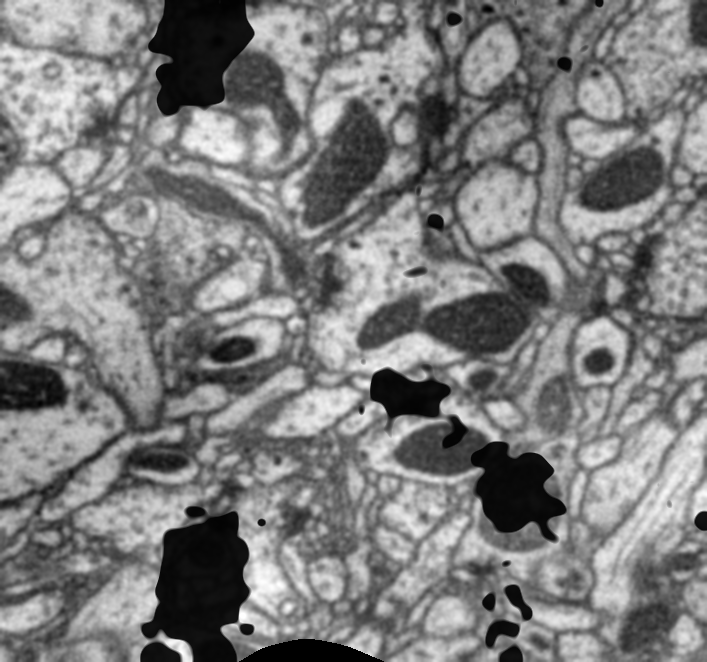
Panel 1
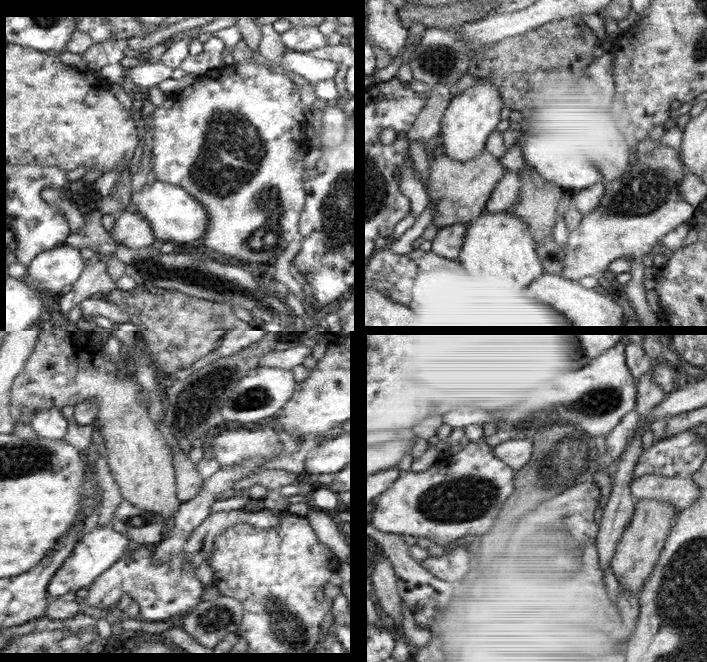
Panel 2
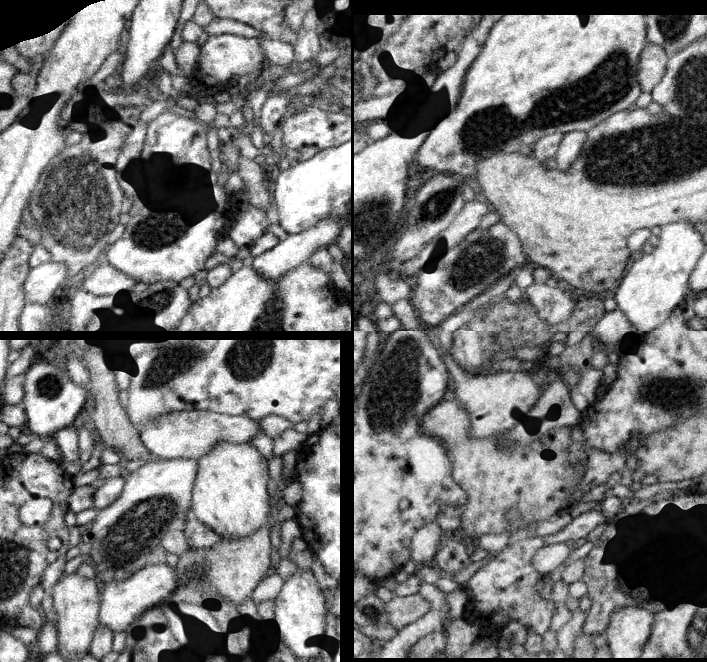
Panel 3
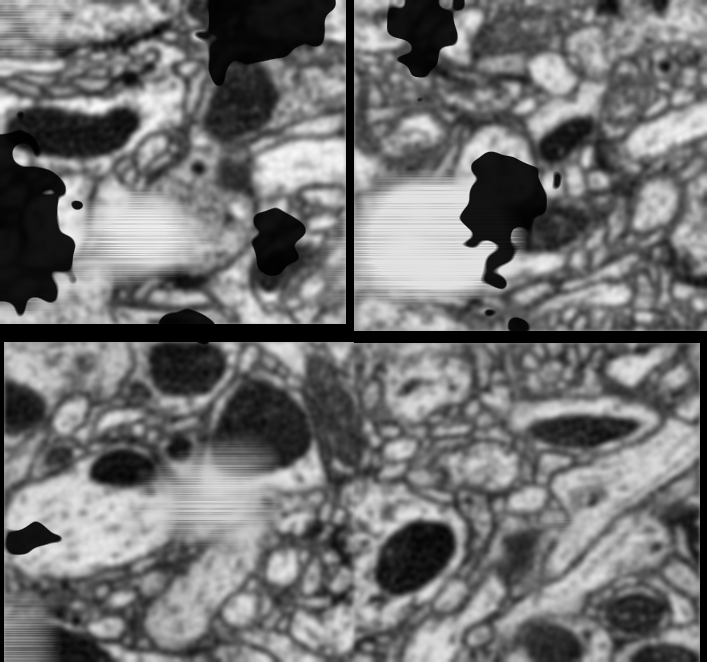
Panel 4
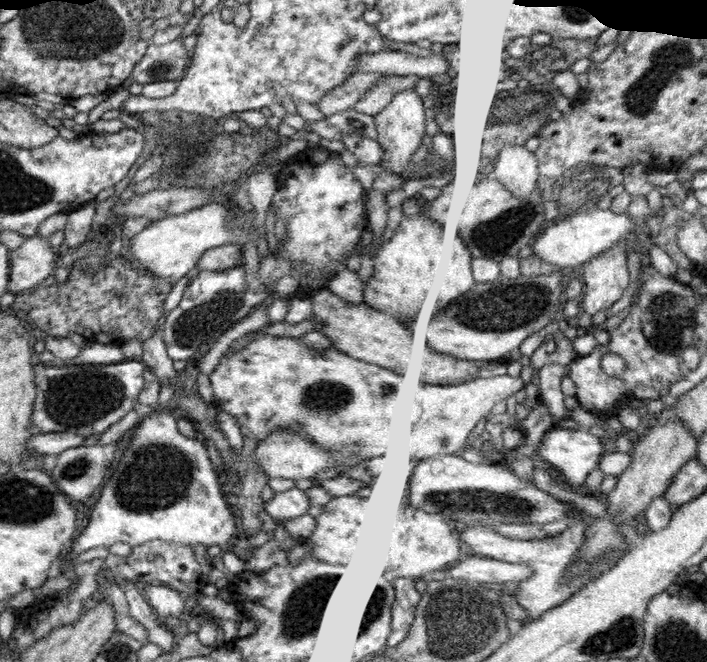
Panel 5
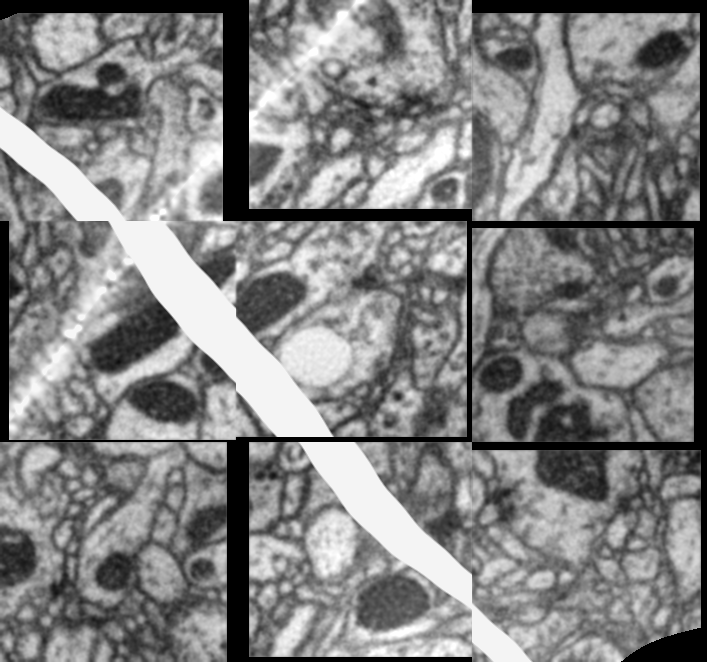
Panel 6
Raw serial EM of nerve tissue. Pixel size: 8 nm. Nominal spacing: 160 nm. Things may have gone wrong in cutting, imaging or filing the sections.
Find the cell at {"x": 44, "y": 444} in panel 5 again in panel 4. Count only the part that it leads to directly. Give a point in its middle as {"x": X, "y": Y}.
{"x": 113, "y": 419}

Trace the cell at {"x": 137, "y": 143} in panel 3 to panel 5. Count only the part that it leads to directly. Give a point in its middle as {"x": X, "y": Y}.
{"x": 407, "y": 599}

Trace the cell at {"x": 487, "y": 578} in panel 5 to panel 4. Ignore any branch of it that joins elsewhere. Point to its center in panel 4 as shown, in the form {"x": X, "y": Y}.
{"x": 527, "y": 498}

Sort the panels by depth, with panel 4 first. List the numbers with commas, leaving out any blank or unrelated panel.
4, 5, 3, 1, 2, 6

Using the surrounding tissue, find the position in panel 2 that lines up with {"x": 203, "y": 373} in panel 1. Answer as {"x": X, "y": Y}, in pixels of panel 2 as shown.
{"x": 206, "y": 430}

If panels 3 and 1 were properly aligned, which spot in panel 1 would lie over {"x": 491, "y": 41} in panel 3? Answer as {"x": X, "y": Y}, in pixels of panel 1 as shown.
{"x": 72, "y": 477}

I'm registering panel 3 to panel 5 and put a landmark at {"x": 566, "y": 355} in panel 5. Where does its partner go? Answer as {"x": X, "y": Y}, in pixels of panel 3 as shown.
{"x": 80, "y": 500}

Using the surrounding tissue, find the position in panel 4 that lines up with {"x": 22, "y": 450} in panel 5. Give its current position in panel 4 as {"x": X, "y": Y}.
{"x": 133, "y": 422}

